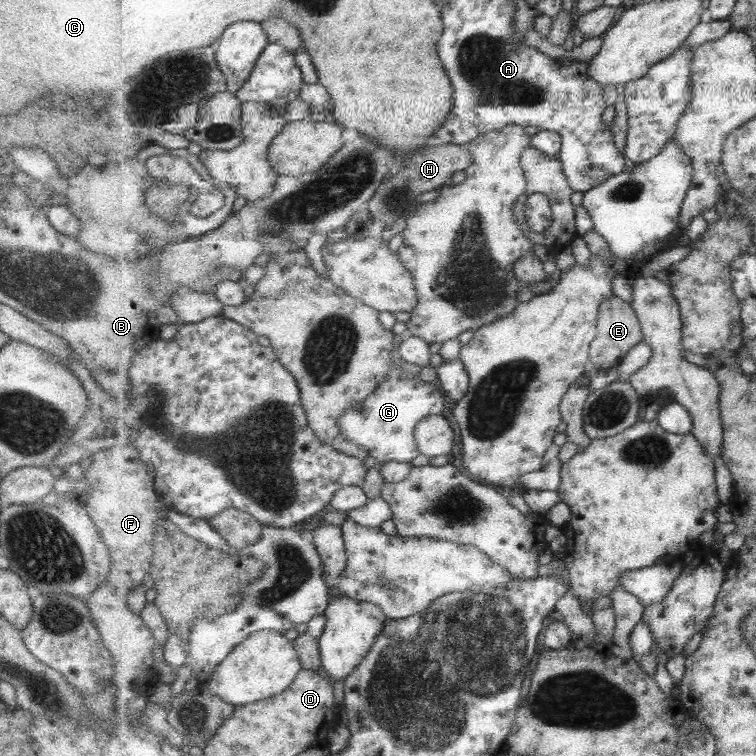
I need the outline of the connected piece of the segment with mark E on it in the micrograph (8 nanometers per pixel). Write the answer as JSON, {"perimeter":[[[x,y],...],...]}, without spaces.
{"perimeter":[[[613,296],[601,306],[600,316],[597,318],[597,338],[590,346],[590,365],[597,370],[621,366],[621,363],[629,355],[629,351],[644,340],[644,332],[637,317],[632,304],[623,302],[617,296]]]}

